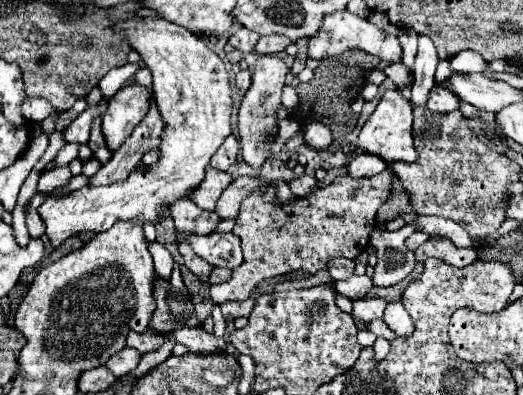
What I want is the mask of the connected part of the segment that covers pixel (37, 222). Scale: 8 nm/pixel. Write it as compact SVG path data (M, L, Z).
M37 194L36 198L32 198L30 204L28 204L28 210L26 210L26 226L28 226L28 232L32 238L40 238L46 228L44 228L44 220L40 218L40 214L36 212L36 208L40 206L40 202L44 201L44 194Z

